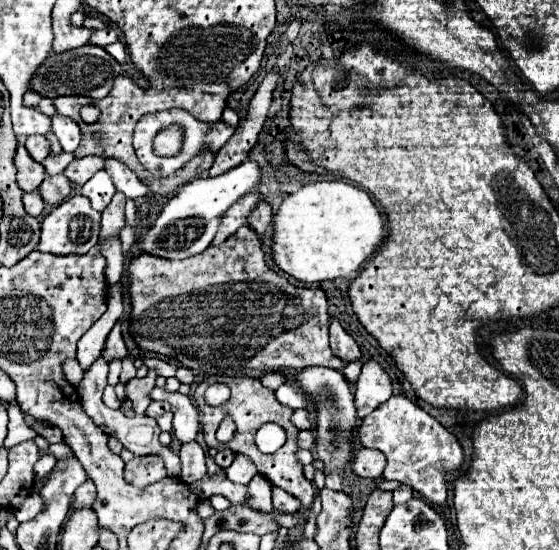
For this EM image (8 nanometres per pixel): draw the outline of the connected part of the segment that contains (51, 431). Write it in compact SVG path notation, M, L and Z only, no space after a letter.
M25 414L25 422L35 430L35 432L39 432L39 434L43 434L51 444L53 442L63 442L63 434L61 434L61 430L57 428L57 426L49 426L49 424L43 424L43 422L39 422L39 420L35 420L31 414Z

